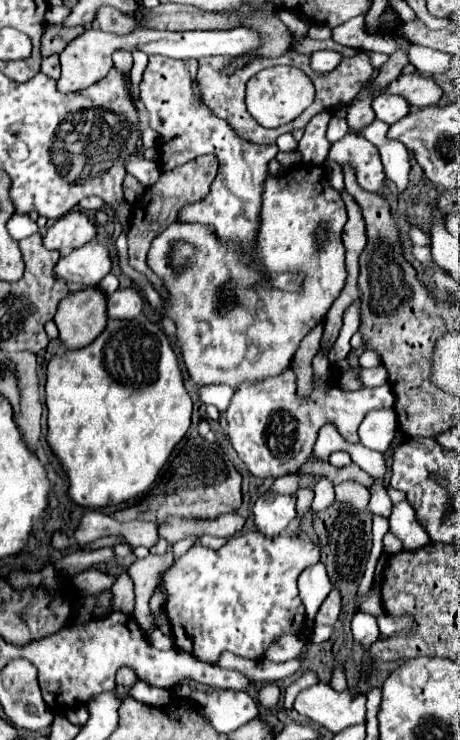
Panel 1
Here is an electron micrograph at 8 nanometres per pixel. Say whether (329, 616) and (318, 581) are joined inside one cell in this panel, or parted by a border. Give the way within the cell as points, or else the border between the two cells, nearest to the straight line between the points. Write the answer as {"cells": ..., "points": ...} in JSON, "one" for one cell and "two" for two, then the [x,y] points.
{"cells":"two","points":[[312,623],[321,604],[332,592],[332,587]]}

